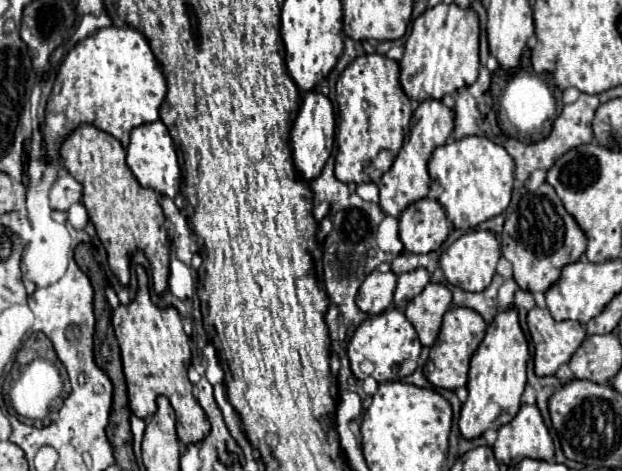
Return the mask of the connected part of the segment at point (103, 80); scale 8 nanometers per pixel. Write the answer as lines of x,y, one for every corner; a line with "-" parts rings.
115,25
95,31
93,35
79,41
65,55
65,59
57,71
53,91
51,91
51,97
47,103
45,123
41,127
47,157
59,161
57,149
59,149
61,141
67,137
69,131
73,131
75,127
79,127
83,123
89,123
89,125
95,125
97,129
107,131
123,147
127,147
131,129
135,129
143,123
153,123
159,119
159,107
161,107
165,95
167,95
167,83
165,83
163,69
161,69
159,61
155,59
155,55
151,53
151,47
149,47
147,39
143,37
143,33
139,33
133,27
115,27

